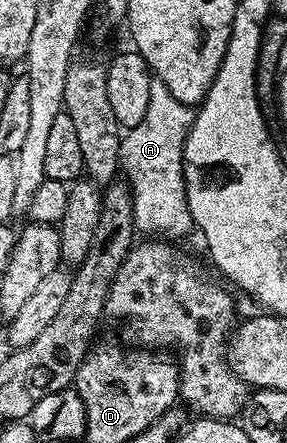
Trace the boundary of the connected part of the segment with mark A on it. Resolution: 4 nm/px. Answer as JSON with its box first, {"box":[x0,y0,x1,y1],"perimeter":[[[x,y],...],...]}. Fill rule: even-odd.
{"box":[121,77,195,237],"perimeter":[[[154,77],[147,114],[136,127],[127,130],[122,138],[121,168],[133,195],[134,226],[141,234],[173,237],[193,230],[183,175],[183,147],[194,114],[195,110],[191,106],[180,103],[172,95],[163,80]]]}

